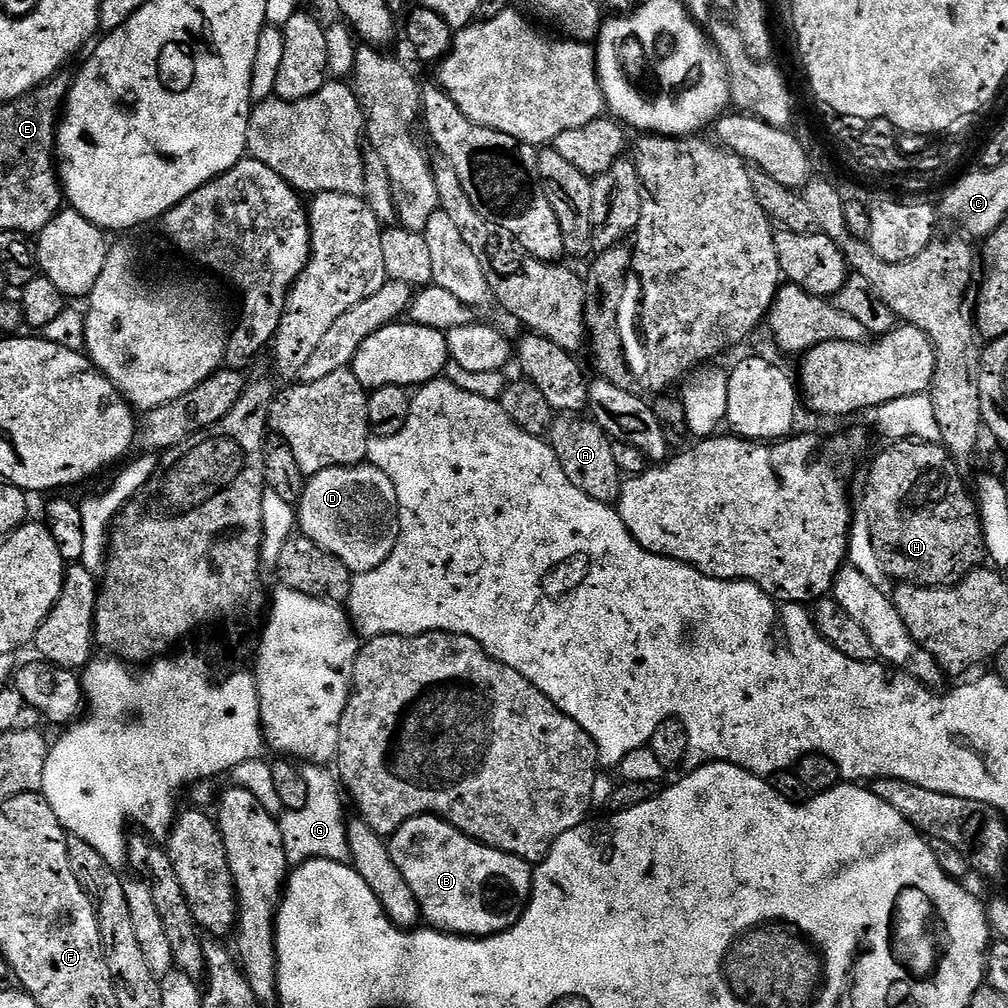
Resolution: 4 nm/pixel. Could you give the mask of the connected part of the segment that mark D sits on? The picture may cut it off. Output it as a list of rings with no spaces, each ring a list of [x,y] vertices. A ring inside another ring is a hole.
[[[367,462],[354,468],[322,470],[309,476],[298,505],[298,528],[306,539],[312,539],[322,550],[341,559],[353,574],[374,570],[390,558],[396,541],[400,539],[400,507],[394,482],[390,482],[382,470]]]

